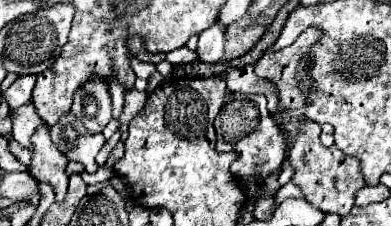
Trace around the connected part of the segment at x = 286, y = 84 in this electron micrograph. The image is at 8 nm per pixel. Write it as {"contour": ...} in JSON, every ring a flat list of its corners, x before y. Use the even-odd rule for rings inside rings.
{"contour":[[308,27,308,29,296,39,294,45,290,45,290,47,286,47,286,49,280,49,280,51,266,49,266,51,262,53,262,57,260,57,260,59,256,61,256,65,254,65,254,71,256,71,256,75,258,75,260,79,268,79,268,81,272,81,272,83,278,87,278,95,280,95,282,107,290,107,290,115,296,115,298,119,304,119,304,117,306,117,304,109,306,109,308,93,310,93,310,91,302,91,302,89,300,89,300,83,298,83,298,79,296,79,296,73,302,71,302,69,300,69,300,61,312,57,312,45,318,43,320,35,322,35,322,31,318,31,316,27]]}

